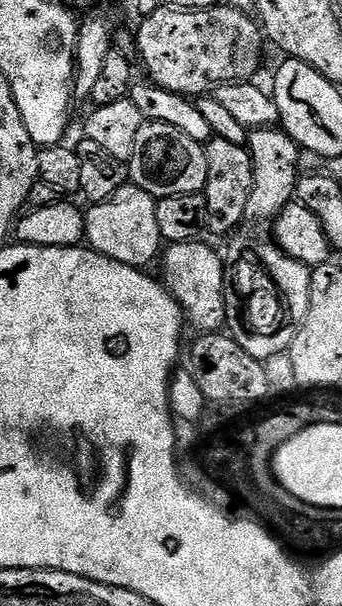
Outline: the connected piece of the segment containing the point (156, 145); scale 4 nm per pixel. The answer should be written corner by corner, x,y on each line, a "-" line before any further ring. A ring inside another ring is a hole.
155,120
143,123
140,134
136,134
136,150
132,150
128,167
133,184
148,190
148,194
155,198
202,192
208,182
205,147
199,141
188,138
188,134
184,134
176,126
168,126

